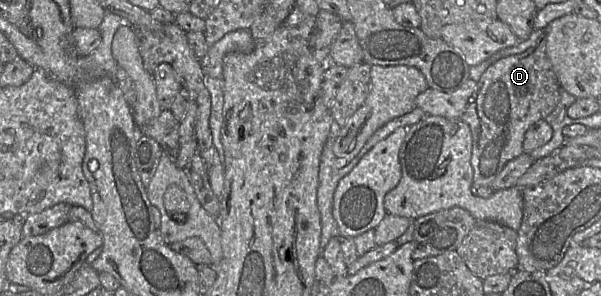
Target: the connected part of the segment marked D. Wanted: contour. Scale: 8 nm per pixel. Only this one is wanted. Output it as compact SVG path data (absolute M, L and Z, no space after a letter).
M545 29L533 46L522 53L500 58L484 71L476 83L477 88L460 120L469 125L472 134L473 185L491 187L505 164L523 153L524 135L529 127L545 119L558 104L561 86L546 54Z

